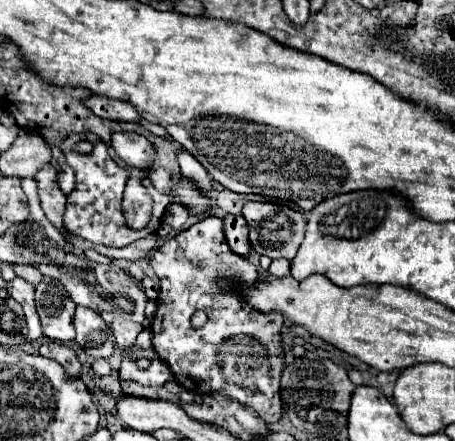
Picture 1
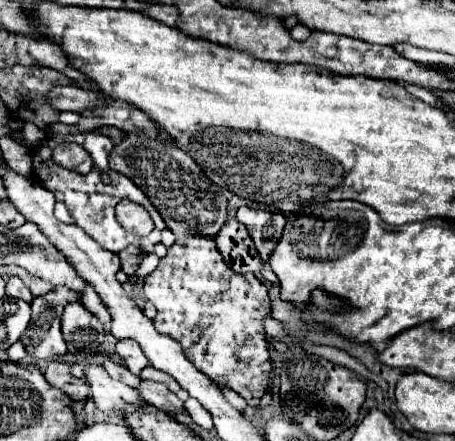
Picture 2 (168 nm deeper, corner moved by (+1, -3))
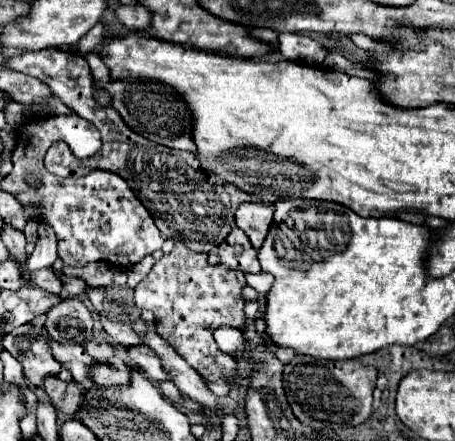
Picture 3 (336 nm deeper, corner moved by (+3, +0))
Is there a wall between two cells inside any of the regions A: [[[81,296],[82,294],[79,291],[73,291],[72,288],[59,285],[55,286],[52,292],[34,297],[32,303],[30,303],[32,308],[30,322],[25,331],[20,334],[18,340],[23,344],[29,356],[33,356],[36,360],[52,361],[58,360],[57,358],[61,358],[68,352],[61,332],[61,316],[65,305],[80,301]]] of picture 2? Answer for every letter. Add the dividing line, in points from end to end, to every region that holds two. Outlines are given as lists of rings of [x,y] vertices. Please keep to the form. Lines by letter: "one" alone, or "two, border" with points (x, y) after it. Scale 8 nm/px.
A: one

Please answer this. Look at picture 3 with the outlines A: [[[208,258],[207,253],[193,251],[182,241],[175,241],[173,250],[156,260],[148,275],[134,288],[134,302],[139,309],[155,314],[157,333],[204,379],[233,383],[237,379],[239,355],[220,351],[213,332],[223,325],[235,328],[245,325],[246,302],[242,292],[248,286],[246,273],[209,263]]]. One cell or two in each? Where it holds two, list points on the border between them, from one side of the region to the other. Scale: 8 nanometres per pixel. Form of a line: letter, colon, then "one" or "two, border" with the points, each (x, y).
A: one

